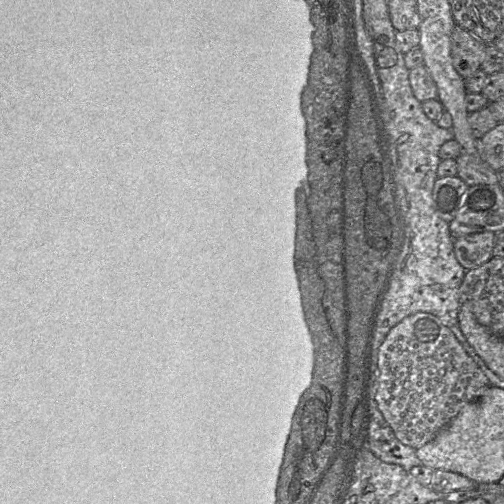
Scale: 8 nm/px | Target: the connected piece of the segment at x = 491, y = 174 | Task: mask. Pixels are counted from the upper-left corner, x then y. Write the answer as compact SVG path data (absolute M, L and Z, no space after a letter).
M478 151L473 153L462 152L456 161L457 176L468 186L498 183L498 172L481 159Z

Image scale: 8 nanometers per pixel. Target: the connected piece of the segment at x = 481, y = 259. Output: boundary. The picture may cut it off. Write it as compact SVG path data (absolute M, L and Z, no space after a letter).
M480 232L454 239L454 253L465 270L471 270L492 258L495 244L494 232Z

